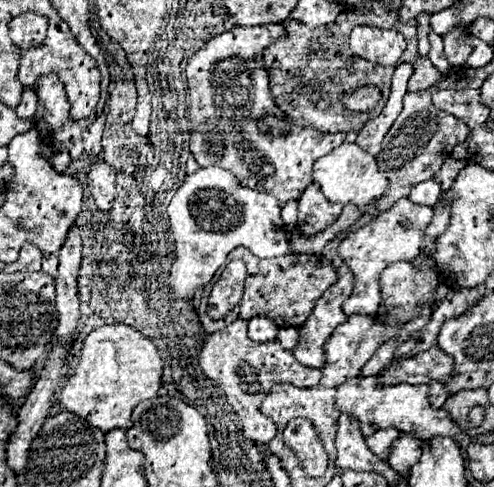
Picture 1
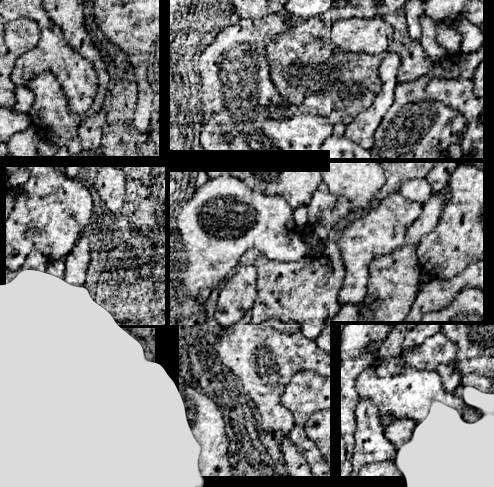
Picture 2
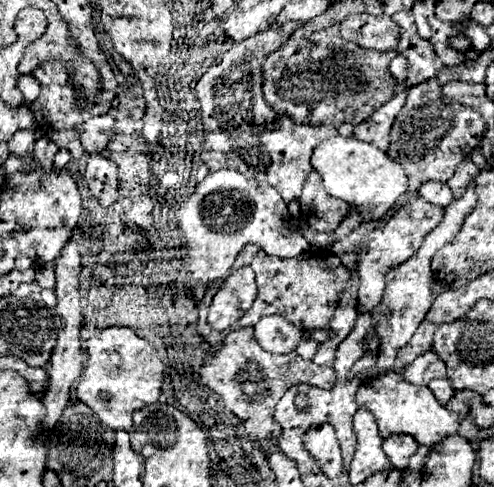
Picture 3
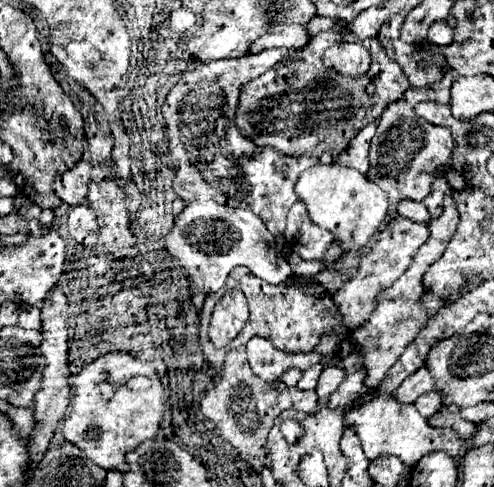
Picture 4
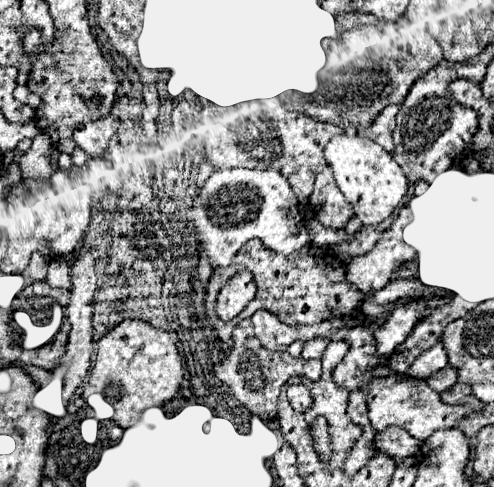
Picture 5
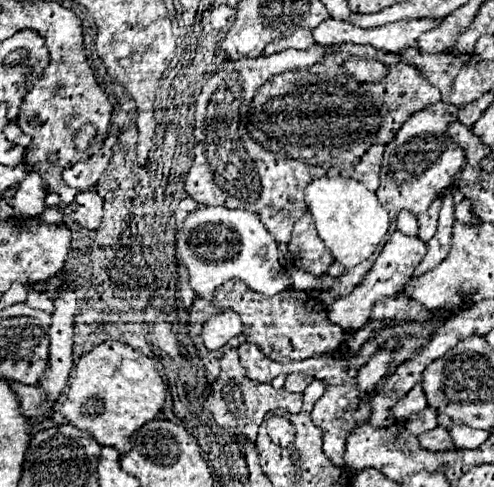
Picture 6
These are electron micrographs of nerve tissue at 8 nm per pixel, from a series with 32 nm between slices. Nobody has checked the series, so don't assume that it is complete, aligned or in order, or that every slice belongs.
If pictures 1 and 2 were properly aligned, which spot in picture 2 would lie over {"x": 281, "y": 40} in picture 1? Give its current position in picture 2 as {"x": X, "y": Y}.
{"x": 278, "y": 32}

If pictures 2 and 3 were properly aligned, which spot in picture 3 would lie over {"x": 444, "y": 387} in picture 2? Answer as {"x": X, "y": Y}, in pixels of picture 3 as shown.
{"x": 438, "y": 402}

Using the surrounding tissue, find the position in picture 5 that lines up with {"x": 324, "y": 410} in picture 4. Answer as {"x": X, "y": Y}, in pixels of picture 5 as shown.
{"x": 329, "y": 380}

